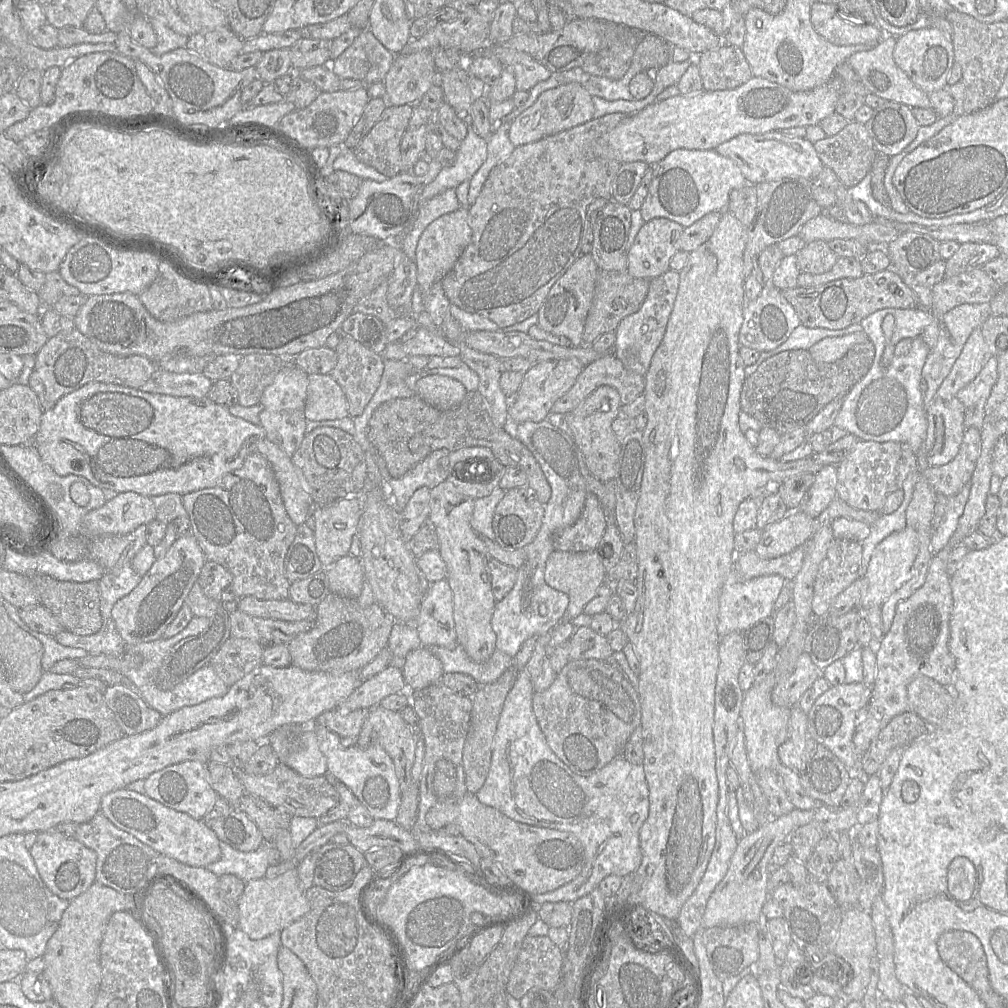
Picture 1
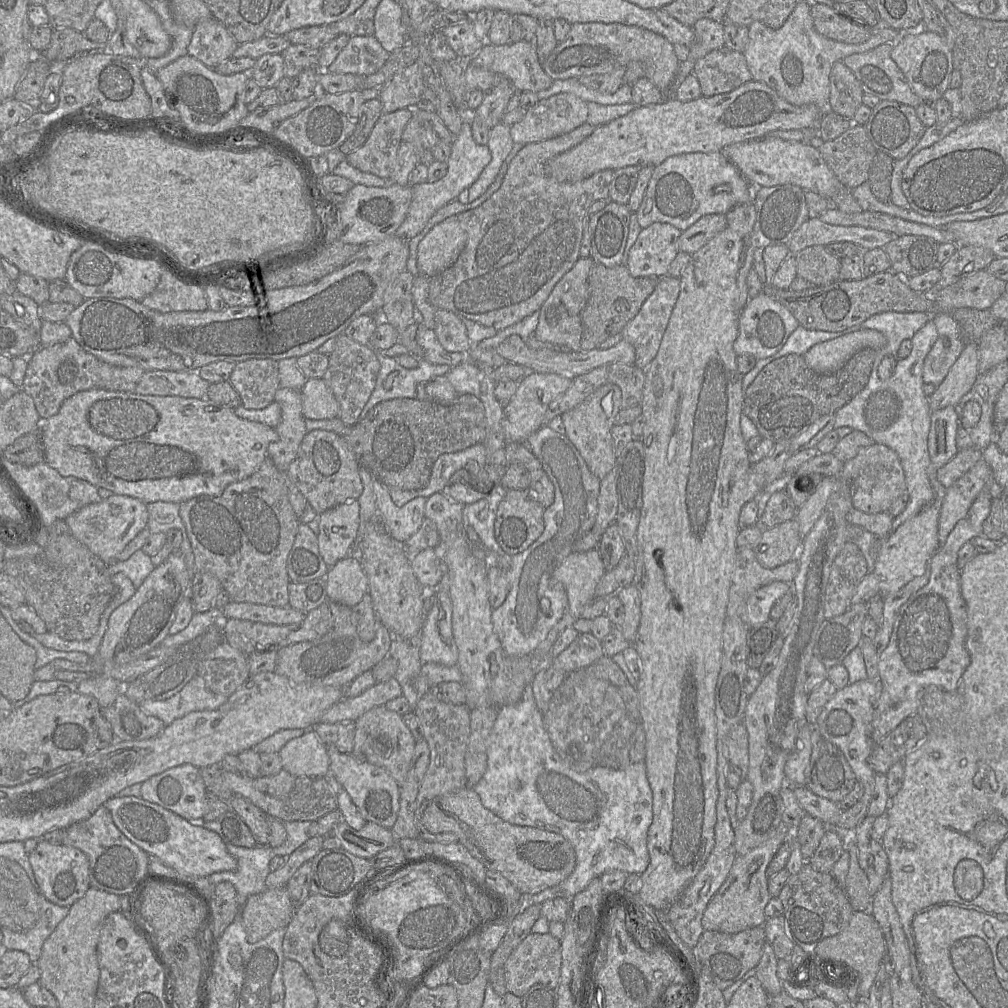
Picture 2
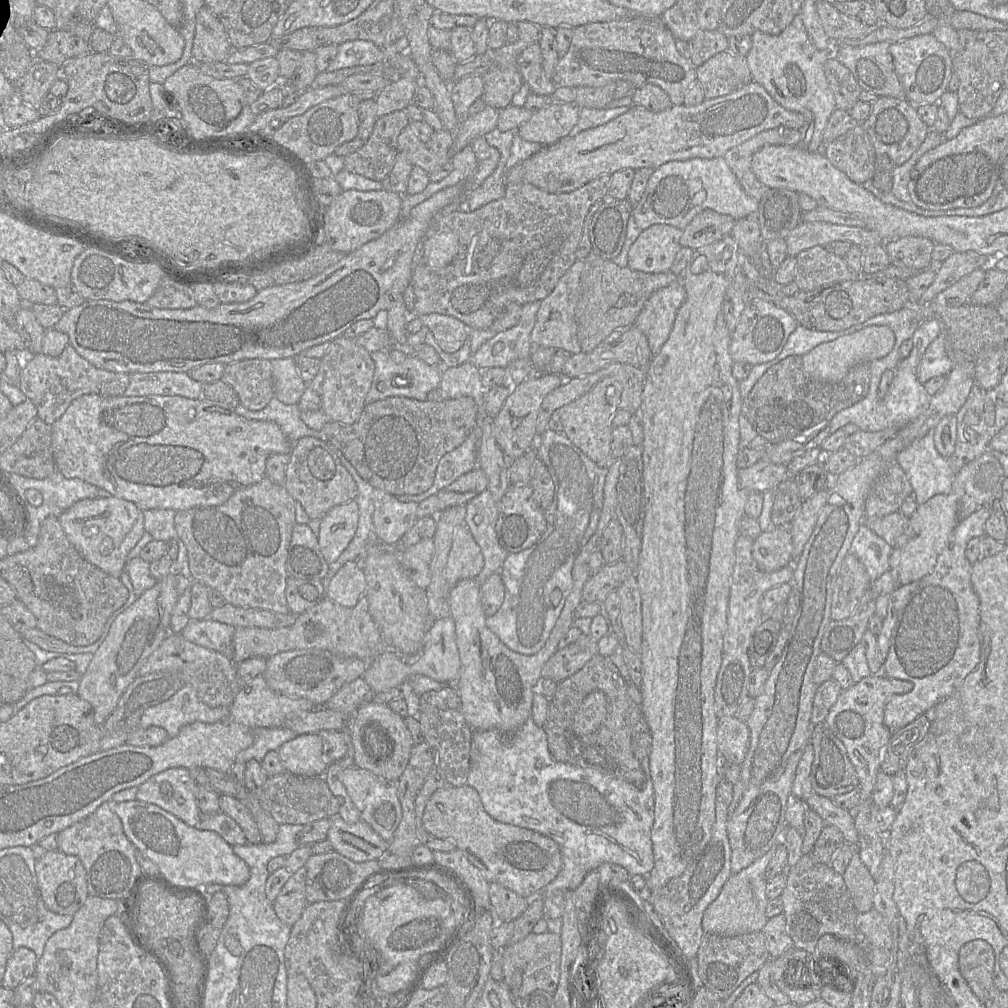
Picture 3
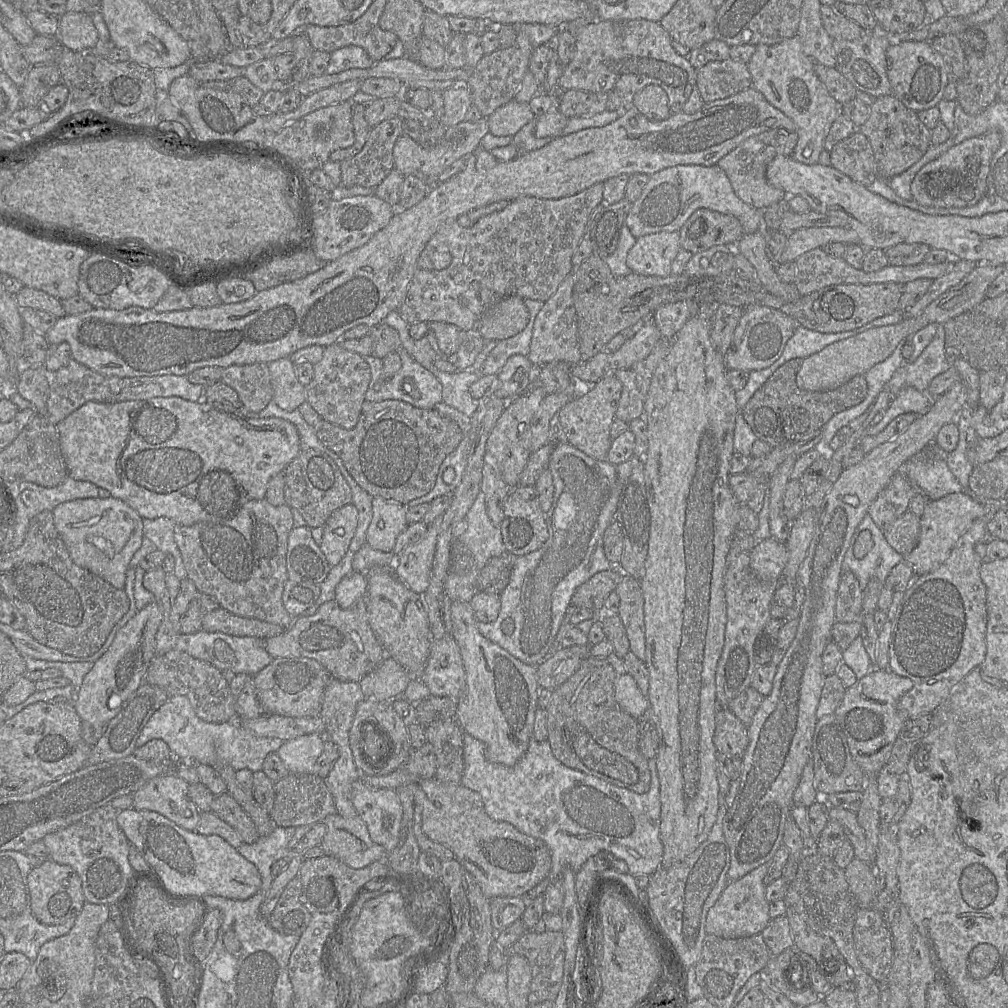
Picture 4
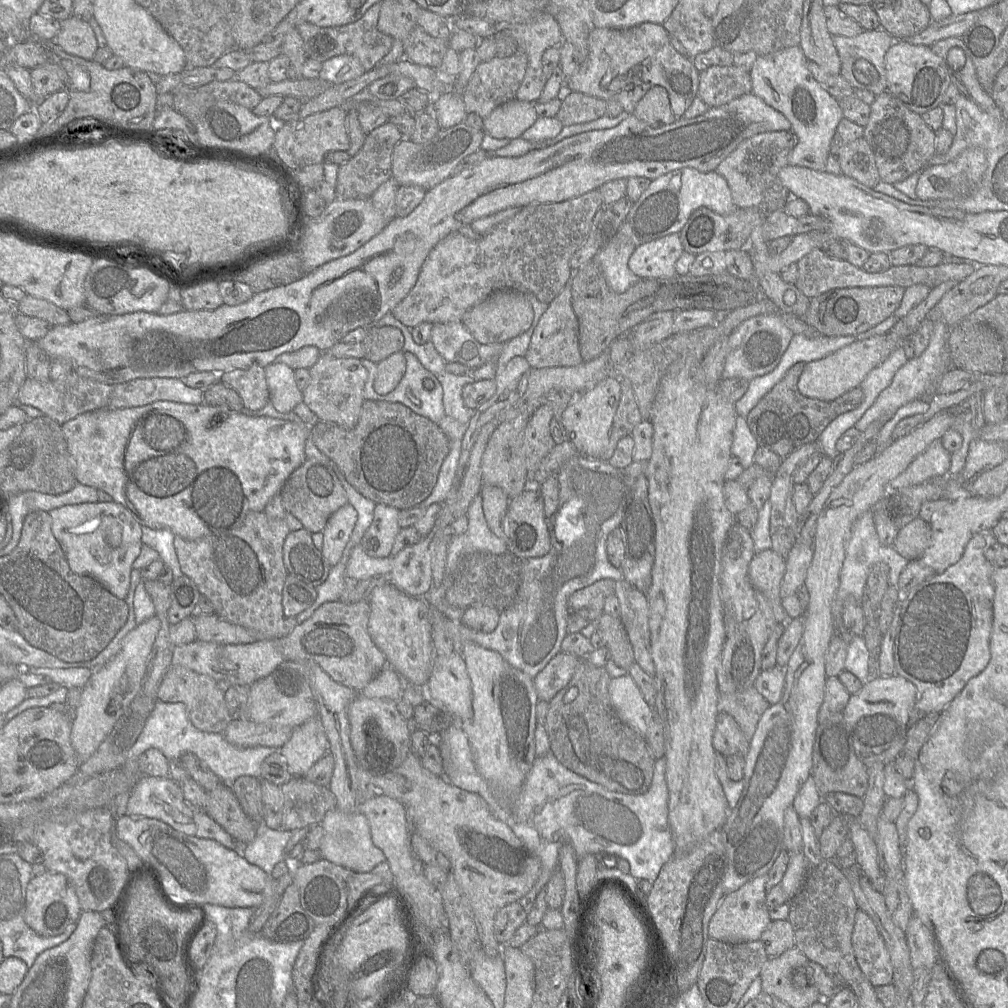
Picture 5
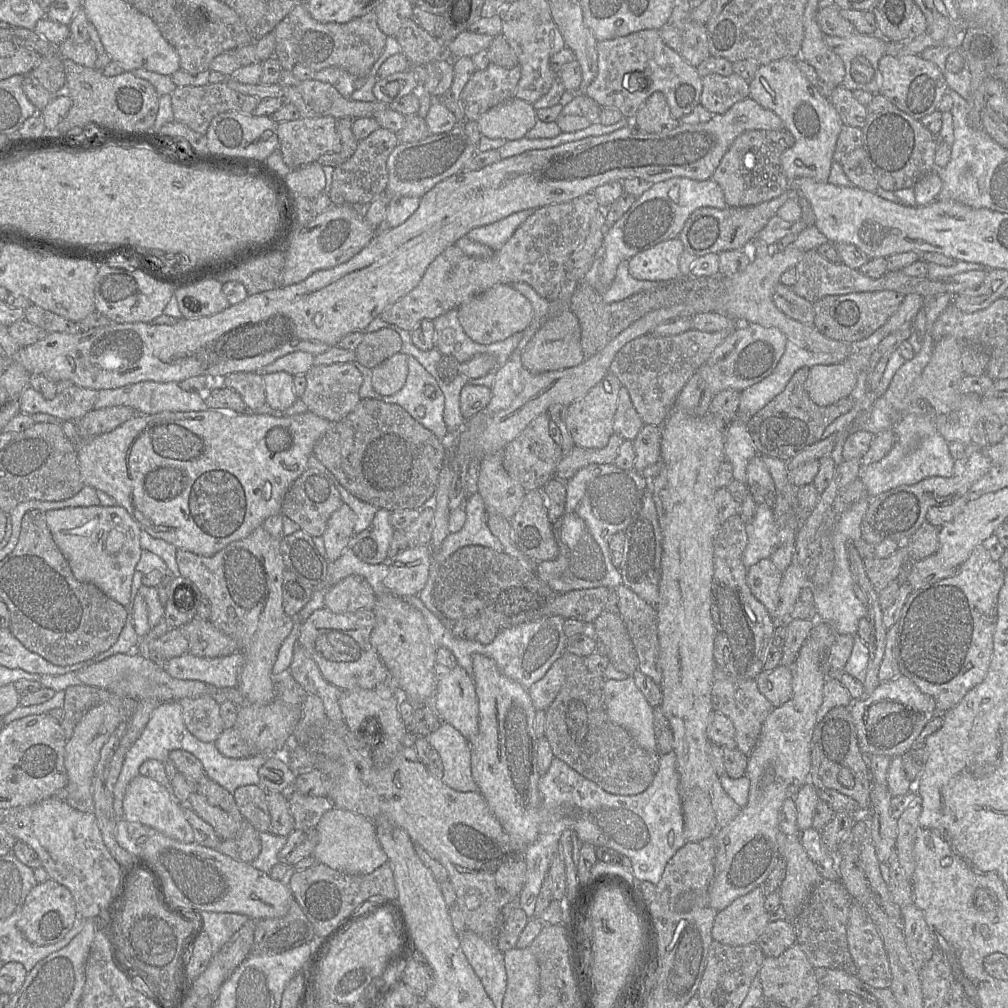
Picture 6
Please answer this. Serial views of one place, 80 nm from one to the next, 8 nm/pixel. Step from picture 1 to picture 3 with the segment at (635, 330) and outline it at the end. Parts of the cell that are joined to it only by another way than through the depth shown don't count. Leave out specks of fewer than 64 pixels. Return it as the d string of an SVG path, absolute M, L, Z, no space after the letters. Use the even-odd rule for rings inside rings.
M679 281L655 291L645 302L634 322L648 340L654 357L659 353L673 328L676 313L685 300L685 289Z

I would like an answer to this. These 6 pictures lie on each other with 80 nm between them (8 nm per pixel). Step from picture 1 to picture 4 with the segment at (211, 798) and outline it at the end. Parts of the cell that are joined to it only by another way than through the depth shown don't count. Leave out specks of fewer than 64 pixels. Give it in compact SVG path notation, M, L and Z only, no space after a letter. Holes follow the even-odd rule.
M174 773L156 776L132 794L133 808L157 812L185 830L196 831L201 813L188 798L188 787Z

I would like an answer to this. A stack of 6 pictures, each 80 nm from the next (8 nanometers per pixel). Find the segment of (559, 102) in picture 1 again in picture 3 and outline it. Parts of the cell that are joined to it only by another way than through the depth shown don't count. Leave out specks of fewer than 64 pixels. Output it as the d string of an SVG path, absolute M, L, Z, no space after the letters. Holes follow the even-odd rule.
M552 103L533 113L531 119L517 129L517 134L543 146L554 144L571 133L579 113L580 108L574 103Z

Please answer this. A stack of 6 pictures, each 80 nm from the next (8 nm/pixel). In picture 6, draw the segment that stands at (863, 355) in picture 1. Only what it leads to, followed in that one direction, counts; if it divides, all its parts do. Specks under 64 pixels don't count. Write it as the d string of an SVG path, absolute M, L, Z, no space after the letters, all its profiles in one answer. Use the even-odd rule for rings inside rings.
M808 367L798 369L784 390L747 420L748 432L758 454L787 462L805 447L821 440L825 428L853 408L854 401L850 395L825 406L812 401L805 390L809 370Z

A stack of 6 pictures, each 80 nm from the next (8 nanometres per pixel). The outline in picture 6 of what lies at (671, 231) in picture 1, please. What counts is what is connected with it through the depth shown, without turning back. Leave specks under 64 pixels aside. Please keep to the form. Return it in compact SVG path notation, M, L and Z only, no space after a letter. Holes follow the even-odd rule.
M679 237L662 241L629 260L629 272L638 280L669 283L683 278L679 259L685 248Z

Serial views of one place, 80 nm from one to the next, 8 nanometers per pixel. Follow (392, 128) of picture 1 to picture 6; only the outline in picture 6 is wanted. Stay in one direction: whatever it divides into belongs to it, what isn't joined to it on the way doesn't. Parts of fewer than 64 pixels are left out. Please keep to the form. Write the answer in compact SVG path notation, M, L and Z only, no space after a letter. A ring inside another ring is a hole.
M382 127L360 140L354 154L334 169L329 192L333 205L369 204L378 196L385 195L389 179L387 160L399 143L397 133Z

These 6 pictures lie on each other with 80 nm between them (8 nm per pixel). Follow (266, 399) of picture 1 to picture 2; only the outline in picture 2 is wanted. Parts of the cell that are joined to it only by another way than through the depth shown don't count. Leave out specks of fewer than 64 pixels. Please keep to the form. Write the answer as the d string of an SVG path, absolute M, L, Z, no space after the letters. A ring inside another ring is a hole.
M279 387L274 401L281 407L281 420L275 428L279 439L269 444L267 455L276 468L285 473L306 435L302 391Z

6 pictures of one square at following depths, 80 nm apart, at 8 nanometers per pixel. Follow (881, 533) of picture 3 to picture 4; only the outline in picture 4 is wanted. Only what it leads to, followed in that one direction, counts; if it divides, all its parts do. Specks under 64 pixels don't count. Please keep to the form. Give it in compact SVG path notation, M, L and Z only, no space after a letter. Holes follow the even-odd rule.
M907 511L886 528L883 534L892 548L902 555L907 555L918 543L920 517Z

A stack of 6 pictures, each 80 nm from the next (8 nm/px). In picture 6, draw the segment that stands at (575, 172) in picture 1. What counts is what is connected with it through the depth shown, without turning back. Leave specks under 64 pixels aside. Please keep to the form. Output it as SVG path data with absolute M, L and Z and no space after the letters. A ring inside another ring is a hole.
M591 192L571 201L535 209L510 239L486 259L468 256L455 244L451 245L429 264L419 284L379 317L411 332L421 320L434 320L497 284L517 282L529 284L549 302L556 301L563 295L568 282L565 263L583 245L599 208L599 202Z

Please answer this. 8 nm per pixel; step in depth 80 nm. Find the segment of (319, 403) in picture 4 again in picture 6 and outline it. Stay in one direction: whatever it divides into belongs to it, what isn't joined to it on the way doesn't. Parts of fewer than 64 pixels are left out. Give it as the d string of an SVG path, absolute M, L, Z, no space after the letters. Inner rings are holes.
M354 363L312 366L305 376L307 385L300 399L306 404L308 411L332 423L343 420L361 400L359 390L363 383L363 375Z

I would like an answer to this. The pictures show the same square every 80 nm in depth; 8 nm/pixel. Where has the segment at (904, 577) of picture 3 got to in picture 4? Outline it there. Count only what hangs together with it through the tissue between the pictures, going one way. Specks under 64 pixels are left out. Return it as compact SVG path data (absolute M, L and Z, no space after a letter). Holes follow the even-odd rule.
M953 493L940 499L928 501L920 516L920 535L915 548L904 556L913 569L915 576L921 576L937 569L950 555L959 538L977 519L993 516L995 509L1004 506L1004 501L973 499L967 493Z

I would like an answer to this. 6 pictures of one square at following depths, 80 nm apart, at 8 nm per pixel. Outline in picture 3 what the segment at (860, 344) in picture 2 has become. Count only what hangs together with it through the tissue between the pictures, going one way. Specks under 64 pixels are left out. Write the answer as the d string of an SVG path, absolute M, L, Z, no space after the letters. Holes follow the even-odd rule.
M869 326L852 334L841 336L829 342L823 342L804 354L803 371L809 377L828 383L842 380L849 369L859 363L870 363L885 357L895 344L895 335L888 326Z

